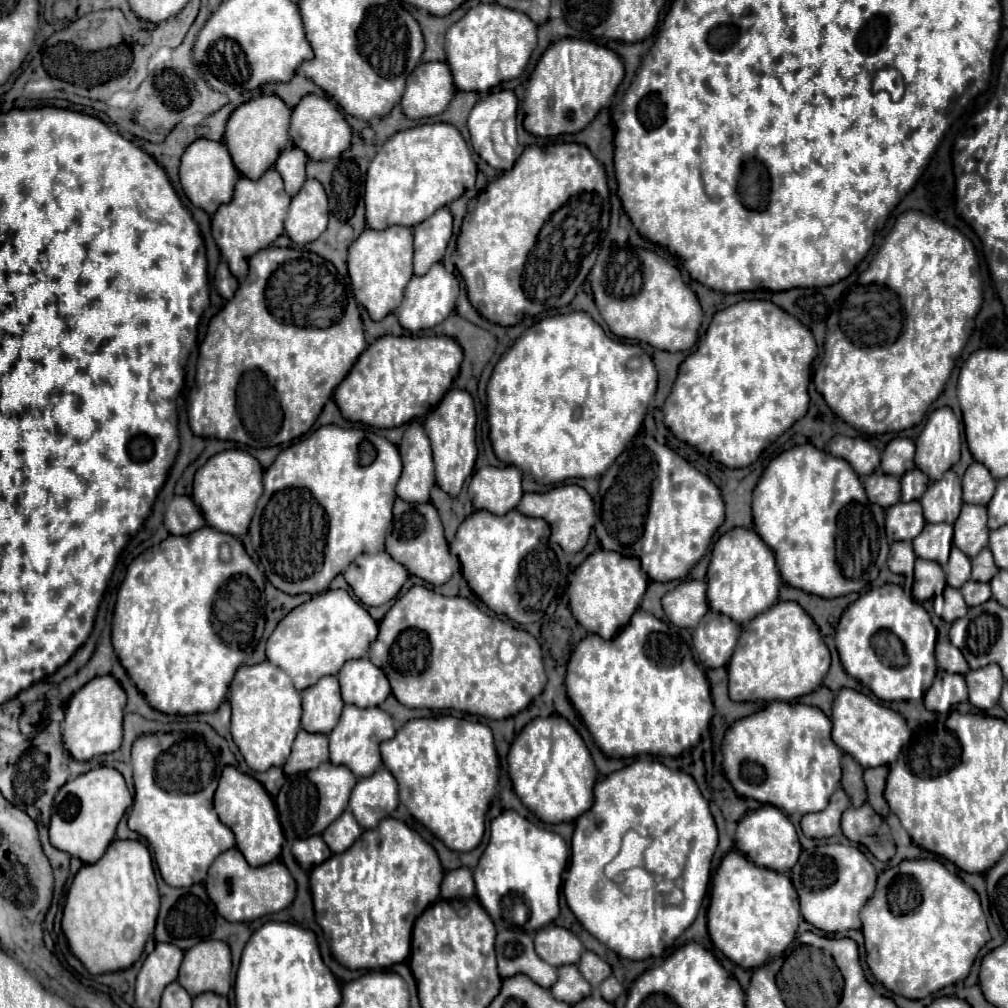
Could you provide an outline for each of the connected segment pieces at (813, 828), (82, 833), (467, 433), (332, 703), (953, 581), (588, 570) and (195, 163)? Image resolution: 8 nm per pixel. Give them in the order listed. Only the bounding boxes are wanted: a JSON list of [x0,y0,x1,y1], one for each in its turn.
[[801,789,851,839],[49,767,133,863],[427,389,477,497],[301,675,343,735],[947,545,971,587],[569,549,649,639],[179,139,239,215]]

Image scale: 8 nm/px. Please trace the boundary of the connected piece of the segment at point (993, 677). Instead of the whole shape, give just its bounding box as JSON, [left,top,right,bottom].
[965,665,1003,711]

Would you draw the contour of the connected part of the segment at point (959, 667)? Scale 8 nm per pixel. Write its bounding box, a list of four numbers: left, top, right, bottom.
[935,640,969,675]

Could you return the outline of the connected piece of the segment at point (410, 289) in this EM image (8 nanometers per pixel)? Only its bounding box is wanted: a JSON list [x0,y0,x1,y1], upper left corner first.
[395,263,459,333]

